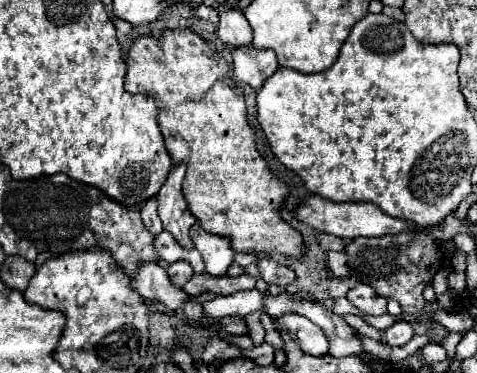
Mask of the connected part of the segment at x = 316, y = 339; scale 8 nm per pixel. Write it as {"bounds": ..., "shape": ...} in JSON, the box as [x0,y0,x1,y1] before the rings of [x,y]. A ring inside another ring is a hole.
{"bounds":[279,314,329,356],"shape":[[[285,314],[285,316],[279,318],[279,322],[291,334],[295,334],[295,340],[301,346],[303,352],[307,352],[311,356],[325,356],[325,354],[329,354],[327,336],[311,320],[303,318],[303,316],[297,316],[297,314]]]}

